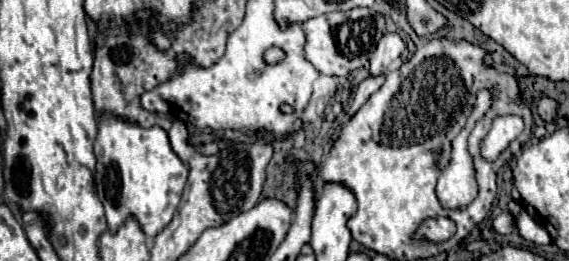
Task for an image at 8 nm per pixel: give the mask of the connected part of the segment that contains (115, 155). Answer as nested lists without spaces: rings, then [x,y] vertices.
[[[101,115],[95,157],[95,185],[105,207],[109,231],[115,233],[131,217],[151,239],[163,231],[171,221],[187,183],[187,165],[171,149],[167,133],[163,129],[141,129],[113,115]]]

